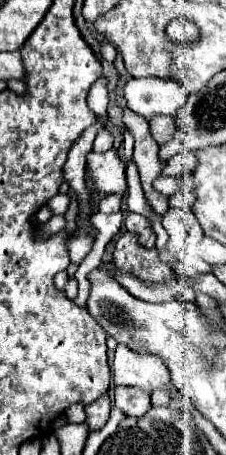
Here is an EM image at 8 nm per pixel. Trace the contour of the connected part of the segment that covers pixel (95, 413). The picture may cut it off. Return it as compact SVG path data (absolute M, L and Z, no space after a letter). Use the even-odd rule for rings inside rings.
M104 394L102 398L98 398L98 402L86 406L86 424L90 426L90 430L98 430L106 424L108 414L110 414L110 398L108 394Z

